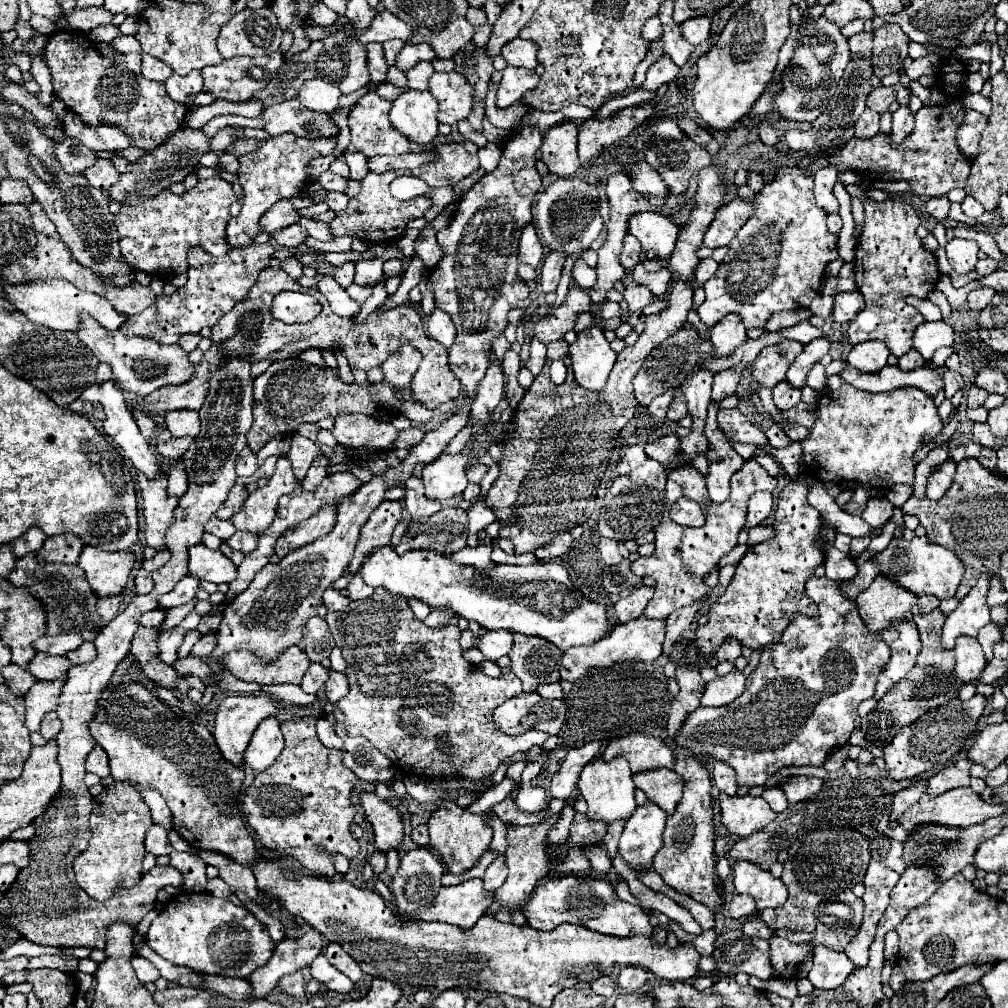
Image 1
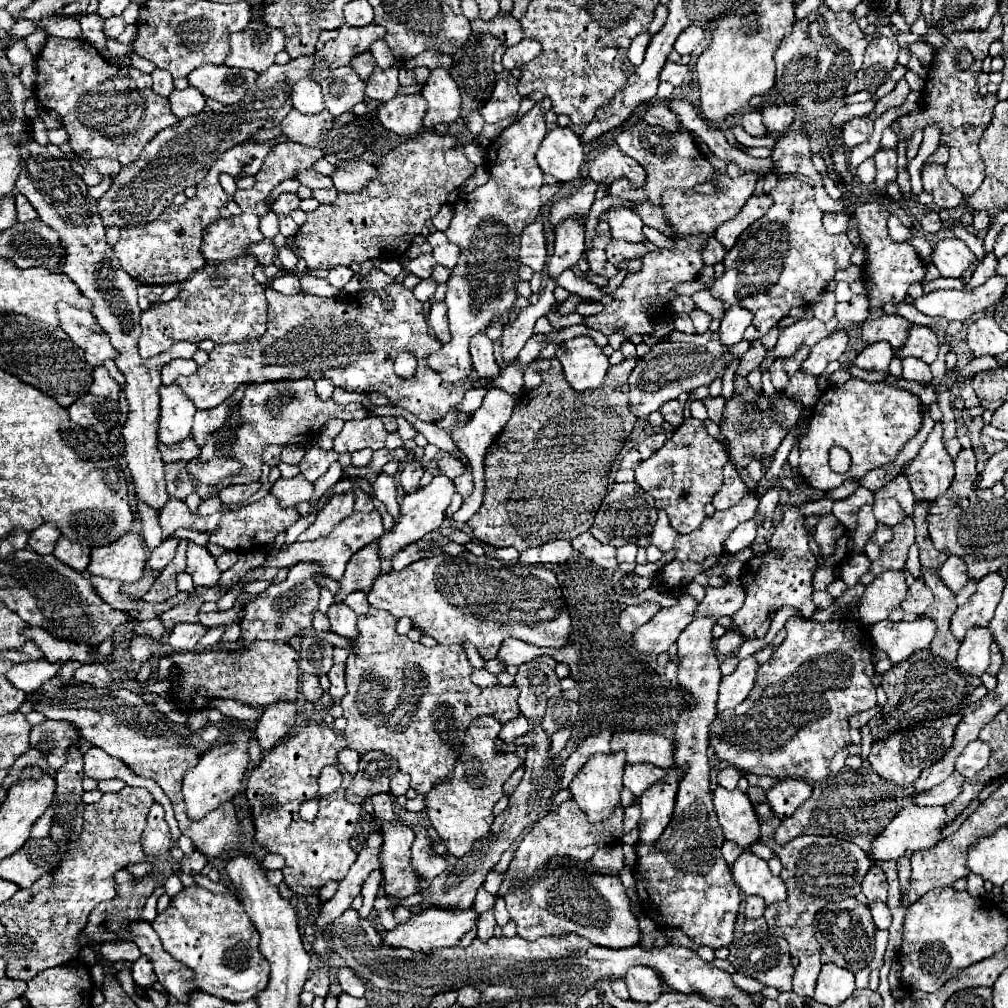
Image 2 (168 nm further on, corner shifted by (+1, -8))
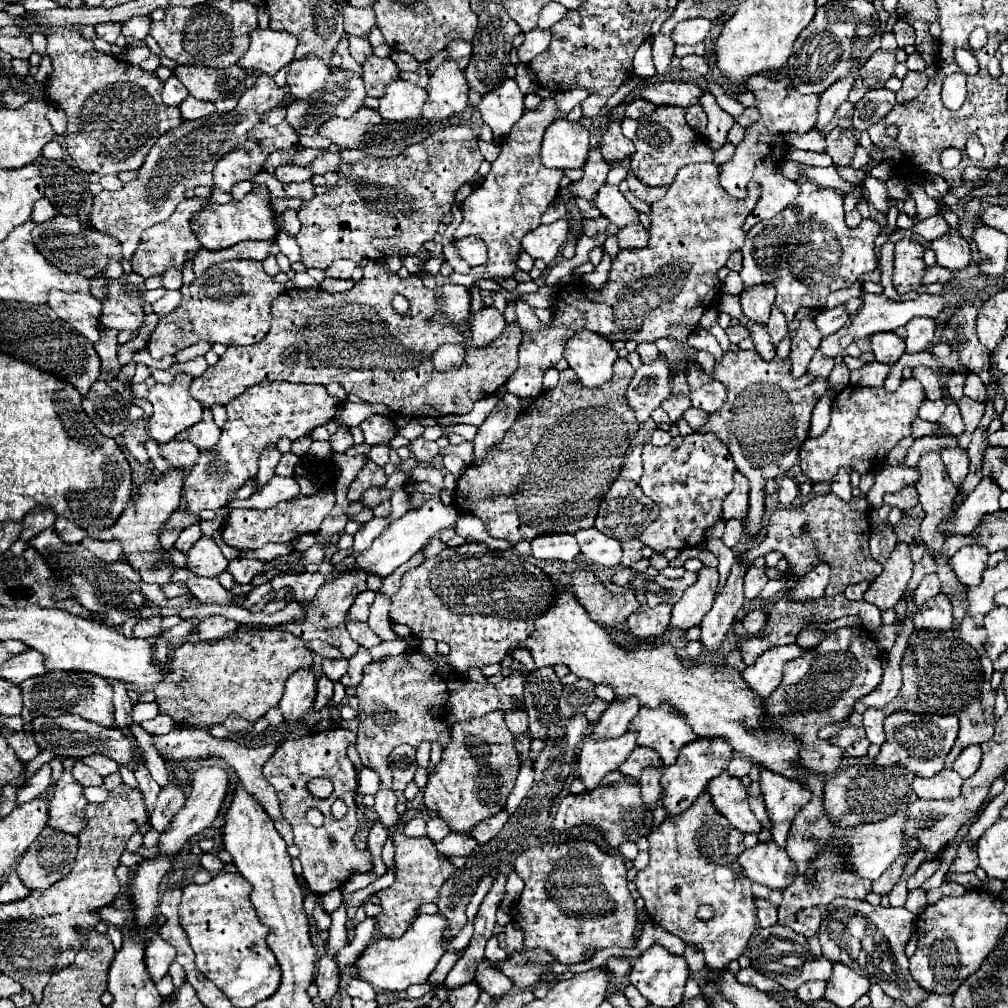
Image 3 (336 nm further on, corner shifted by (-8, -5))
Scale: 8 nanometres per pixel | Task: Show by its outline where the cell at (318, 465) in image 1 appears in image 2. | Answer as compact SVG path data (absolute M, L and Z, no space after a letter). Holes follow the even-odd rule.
M316 442L306 446L306 454L300 462L300 470L306 476L306 480L316 482L322 474L328 472L330 464L338 460L338 454L334 450L324 450Z

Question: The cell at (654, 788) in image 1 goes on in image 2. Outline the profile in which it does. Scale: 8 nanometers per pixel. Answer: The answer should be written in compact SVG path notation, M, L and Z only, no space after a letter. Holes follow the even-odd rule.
M630 764L624 766L624 786L634 794L640 796L646 788L650 788L654 782L658 782L666 770L652 766L652 764Z

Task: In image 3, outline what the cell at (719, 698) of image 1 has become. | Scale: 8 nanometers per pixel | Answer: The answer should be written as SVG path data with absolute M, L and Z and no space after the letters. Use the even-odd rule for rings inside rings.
M783 645L779 649L769 649L767 653L763 653L763 657L759 657L759 661L755 661L755 665L749 665L743 671L743 679L747 681L747 685L751 685L751 689L755 689L755 693L759 693L759 697L765 699L767 693L771 693L781 683L783 663L803 653L805 649L797 645Z

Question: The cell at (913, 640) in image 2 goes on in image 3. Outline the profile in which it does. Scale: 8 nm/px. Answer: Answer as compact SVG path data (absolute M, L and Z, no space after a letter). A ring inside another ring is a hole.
M939 593L935 597L935 605L929 607L929 609L919 609L913 617L913 623L915 623L915 631L919 629L935 629L935 631L945 631L945 629L951 629L951 603L949 599Z

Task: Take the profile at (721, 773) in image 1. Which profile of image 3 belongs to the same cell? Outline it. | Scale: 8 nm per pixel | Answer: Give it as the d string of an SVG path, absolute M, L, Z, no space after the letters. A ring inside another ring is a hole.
M731 759L731 763L729 763L727 771L729 771L733 777L741 779L741 777L749 775L751 765L753 765L753 761L749 761L749 759Z

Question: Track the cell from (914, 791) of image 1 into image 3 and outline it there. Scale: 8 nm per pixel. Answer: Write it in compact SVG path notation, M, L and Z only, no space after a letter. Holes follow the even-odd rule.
M981 701L971 703L967 709L959 713L959 737L951 749L951 753L945 759L945 767L951 769L955 757L969 745L969 743L983 743L989 741L989 737L995 733L995 717L991 721L985 719Z

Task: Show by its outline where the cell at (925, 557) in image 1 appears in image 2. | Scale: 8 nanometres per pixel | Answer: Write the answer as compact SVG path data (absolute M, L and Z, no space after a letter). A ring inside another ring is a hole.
M948 556L946 564L940 568L940 578L946 582L946 586L956 594L960 588L966 586L968 582L968 572L966 572L966 562L958 556Z

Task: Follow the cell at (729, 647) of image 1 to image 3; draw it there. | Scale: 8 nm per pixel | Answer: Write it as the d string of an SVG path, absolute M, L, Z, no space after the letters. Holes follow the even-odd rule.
M757 609L757 611L751 611L743 617L743 627L745 627L745 633L747 637L753 637L761 631L763 627L763 619L765 619L765 611L763 609Z

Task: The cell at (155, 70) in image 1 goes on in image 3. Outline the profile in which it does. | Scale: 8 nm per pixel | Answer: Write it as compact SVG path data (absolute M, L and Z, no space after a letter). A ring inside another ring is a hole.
M171 75L167 81L165 81L165 87L163 87L163 103L165 105L179 105L185 97L187 97L187 89L177 81L175 75Z

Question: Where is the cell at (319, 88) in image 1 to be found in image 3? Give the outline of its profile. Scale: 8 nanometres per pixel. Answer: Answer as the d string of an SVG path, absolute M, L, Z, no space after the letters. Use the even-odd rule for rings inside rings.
M307 57L303 61L293 61L291 71L287 75L287 87L291 89L295 99L307 101L313 91L323 89L329 77L329 67L317 57Z

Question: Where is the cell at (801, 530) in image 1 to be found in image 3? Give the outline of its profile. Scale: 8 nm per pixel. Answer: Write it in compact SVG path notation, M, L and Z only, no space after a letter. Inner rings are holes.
M820 563L818 566L808 572L805 577L801 577L795 587L789 589L789 597L795 601L811 601L823 597L823 591L829 583L830 567L826 563Z

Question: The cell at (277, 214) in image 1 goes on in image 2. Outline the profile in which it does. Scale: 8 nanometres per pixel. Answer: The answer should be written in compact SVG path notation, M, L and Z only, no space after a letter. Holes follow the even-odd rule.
M294 192L280 194L280 196L276 198L276 202L272 204L272 212L276 212L276 214L290 214L290 210L298 208L298 202L300 202L300 198L298 198L298 194L294 194Z

